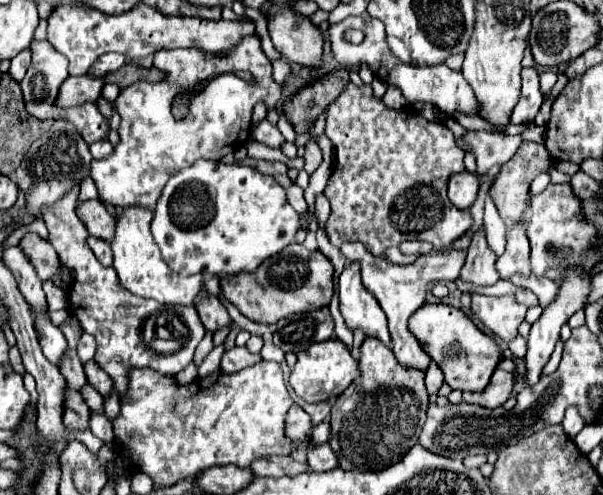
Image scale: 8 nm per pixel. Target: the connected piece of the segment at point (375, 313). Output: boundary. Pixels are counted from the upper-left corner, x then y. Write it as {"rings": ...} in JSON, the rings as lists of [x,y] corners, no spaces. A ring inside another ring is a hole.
{"rings":[[[349,263],[339,275],[339,299],[345,323],[349,329],[359,327],[367,337],[377,337],[385,345],[391,345],[385,313],[377,305],[377,299],[363,287],[359,271],[357,263]]]}

